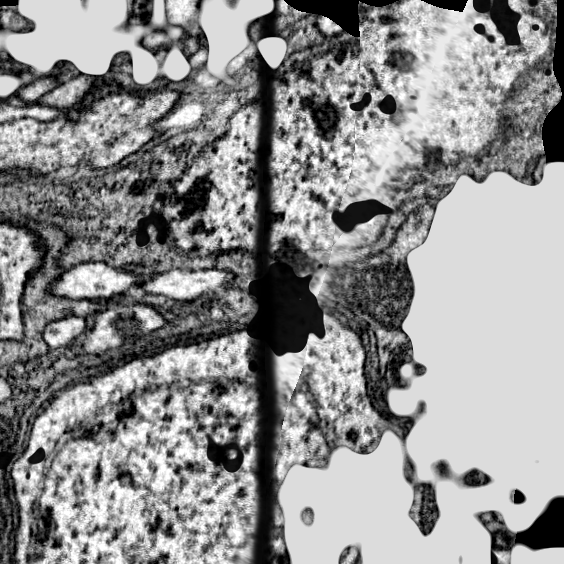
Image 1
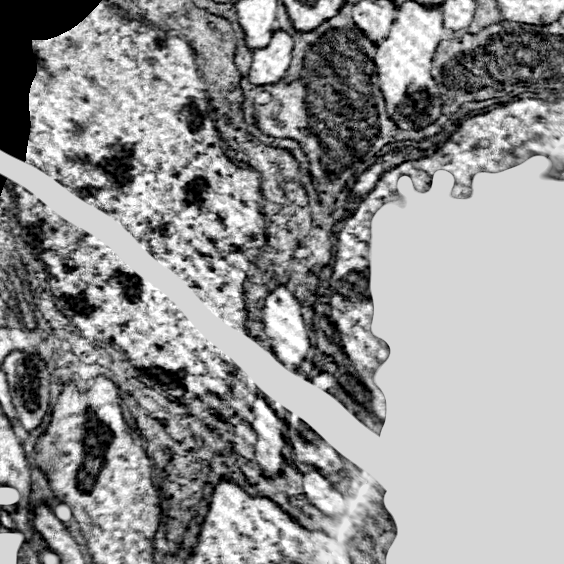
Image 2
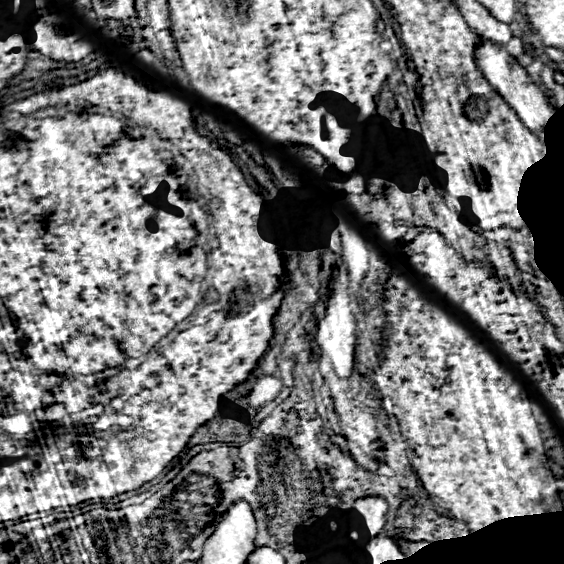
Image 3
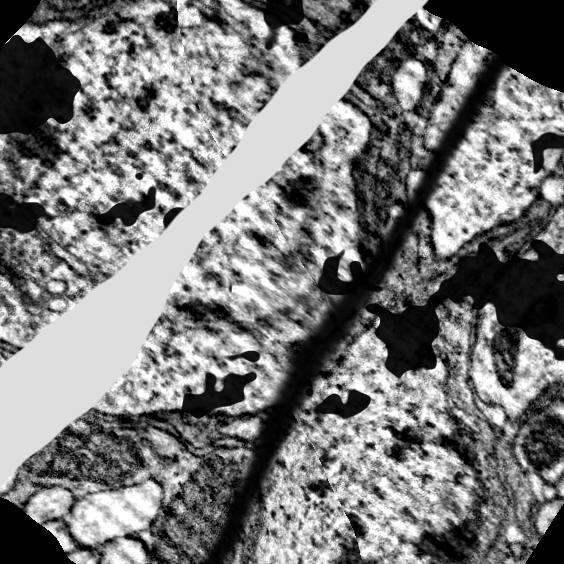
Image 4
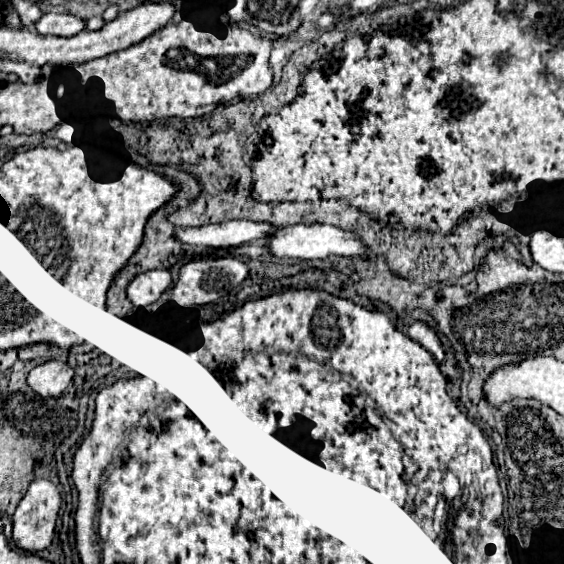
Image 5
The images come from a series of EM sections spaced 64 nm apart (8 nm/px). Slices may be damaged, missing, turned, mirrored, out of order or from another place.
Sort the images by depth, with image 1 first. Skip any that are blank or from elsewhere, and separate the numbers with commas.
1, 2, 5, 4, 3

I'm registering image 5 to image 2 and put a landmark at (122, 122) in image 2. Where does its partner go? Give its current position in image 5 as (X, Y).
(498, 106)

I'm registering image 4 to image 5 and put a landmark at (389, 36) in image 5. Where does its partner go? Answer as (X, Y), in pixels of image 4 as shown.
(459, 520)

